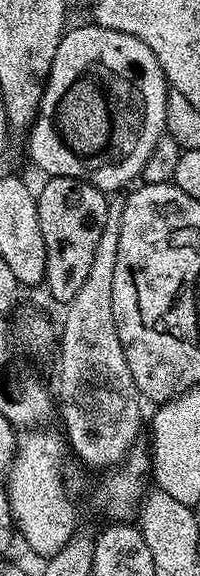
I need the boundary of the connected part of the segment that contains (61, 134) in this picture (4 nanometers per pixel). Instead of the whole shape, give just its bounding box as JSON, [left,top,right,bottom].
[28,24,168,192]

